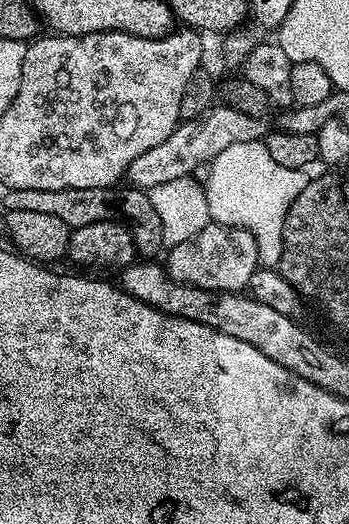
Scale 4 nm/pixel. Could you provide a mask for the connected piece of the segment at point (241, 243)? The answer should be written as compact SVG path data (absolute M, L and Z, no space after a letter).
M213 222L204 226L195 237L171 247L165 256L164 267L171 280L217 292L245 293L252 274L260 267L256 238L252 238L248 229Z

